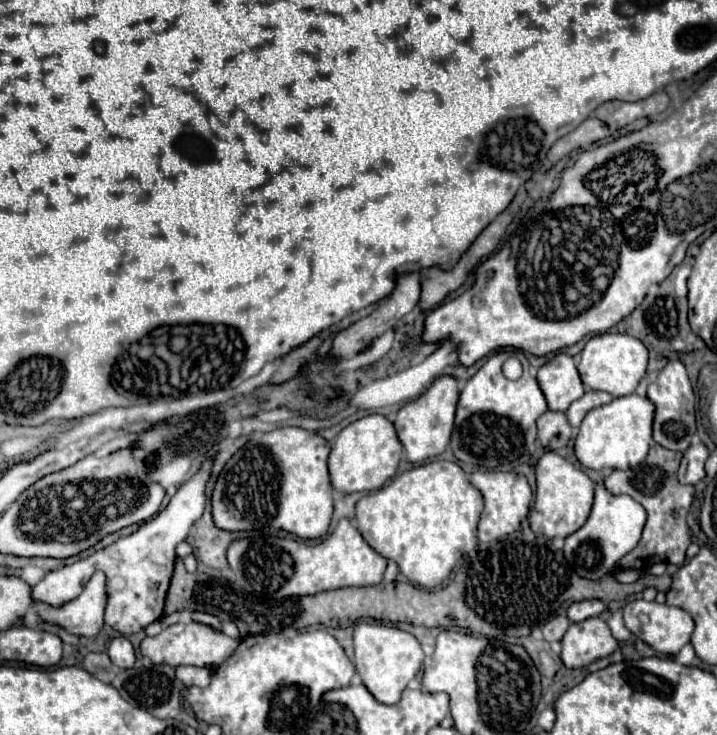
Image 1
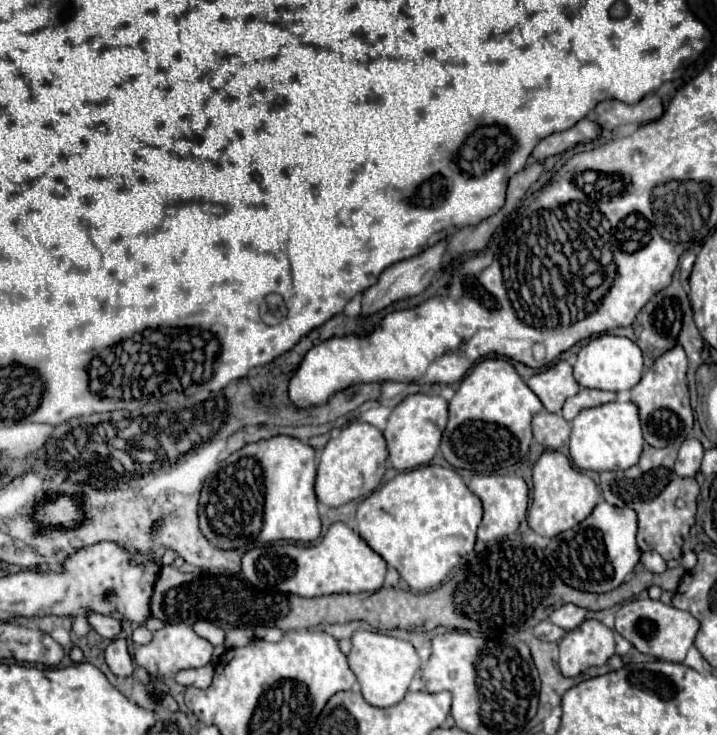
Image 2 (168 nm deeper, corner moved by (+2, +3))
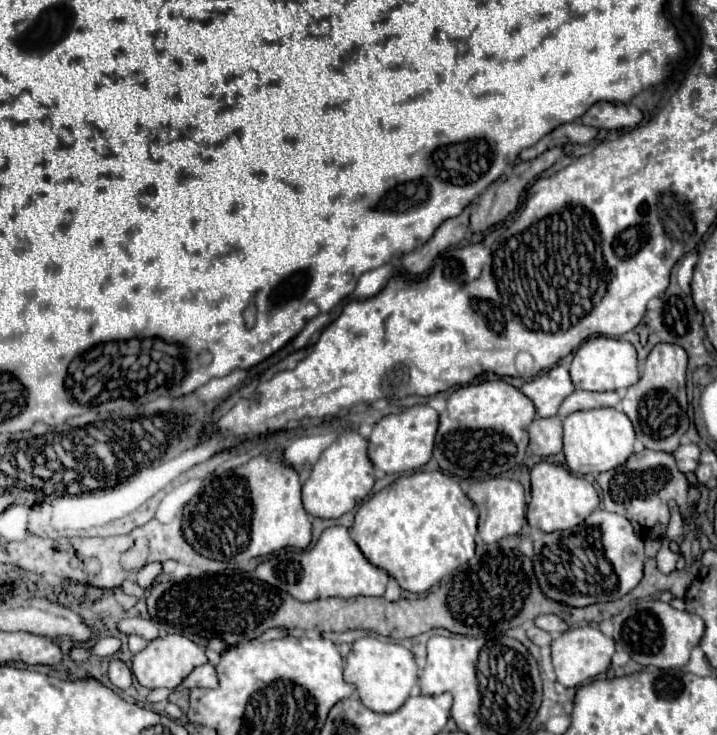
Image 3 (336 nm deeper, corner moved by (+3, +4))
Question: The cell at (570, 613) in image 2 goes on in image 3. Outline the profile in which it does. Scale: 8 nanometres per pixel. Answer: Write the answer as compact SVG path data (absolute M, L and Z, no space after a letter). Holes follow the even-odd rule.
M542 614L542 616L538 616L536 618L536 626L546 630L546 632L550 632L550 634L554 634L554 632L562 634L562 632L568 630L568 624L556 614Z

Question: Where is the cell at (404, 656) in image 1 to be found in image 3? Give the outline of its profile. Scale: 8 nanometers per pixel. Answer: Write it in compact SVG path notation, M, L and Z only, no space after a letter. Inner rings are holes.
M374 636L358 638L352 644L352 650L346 658L344 680L356 686L362 704L374 712L398 710L410 696L410 690L416 684L416 678L418 678L418 666L414 662L414 654L400 644L382 642Z

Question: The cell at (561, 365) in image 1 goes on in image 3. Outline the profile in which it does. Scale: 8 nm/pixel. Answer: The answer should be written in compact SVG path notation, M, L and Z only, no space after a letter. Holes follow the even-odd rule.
M558 364L546 374L526 382L522 386L522 392L534 402L536 412L546 418L558 414L558 406L562 404L562 400L570 396L570 392L574 392L574 384L570 380L568 370Z

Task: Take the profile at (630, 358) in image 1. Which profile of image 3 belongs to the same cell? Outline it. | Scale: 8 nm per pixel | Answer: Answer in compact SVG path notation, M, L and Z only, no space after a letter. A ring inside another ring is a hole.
M598 336L588 342L584 342L578 352L574 354L574 360L570 364L570 376L576 388L580 390L616 390L622 392L628 386L638 382L638 358L636 358L636 348L618 338L608 338L608 336Z

